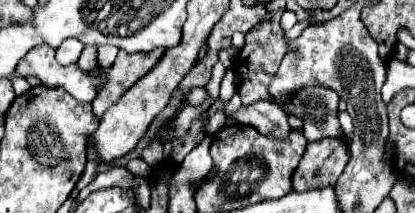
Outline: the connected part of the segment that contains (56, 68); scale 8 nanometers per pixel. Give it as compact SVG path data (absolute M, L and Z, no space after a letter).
M37 45L17 63L17 77L35 75L45 87L63 87L77 101L93 101L97 85L103 83L103 75L85 75L77 65L63 67L55 59L55 49L49 45Z

